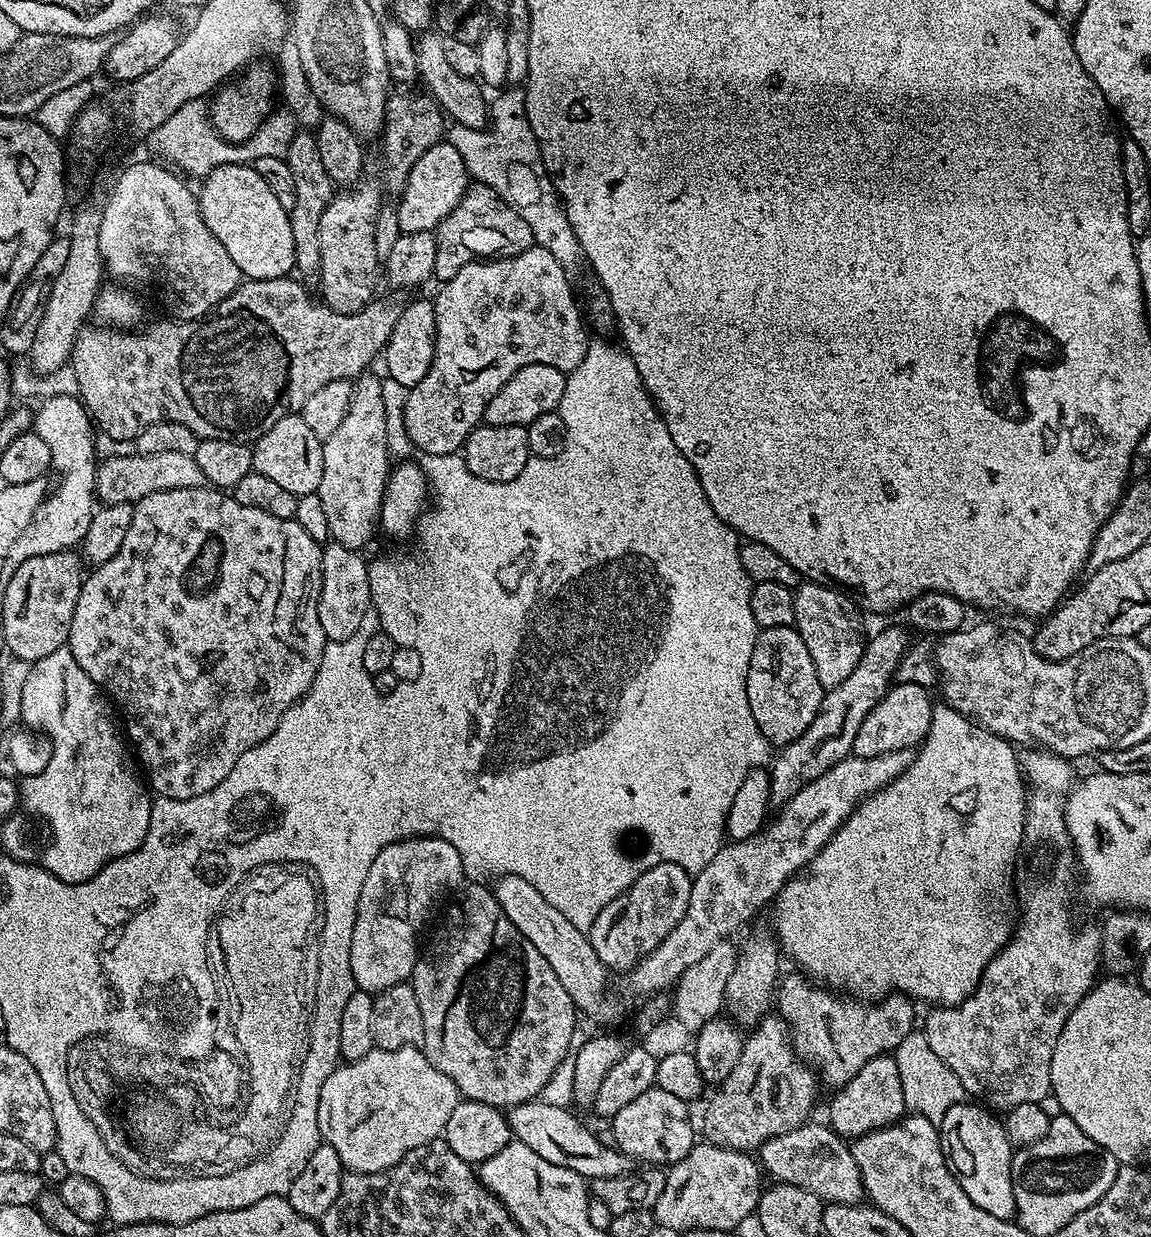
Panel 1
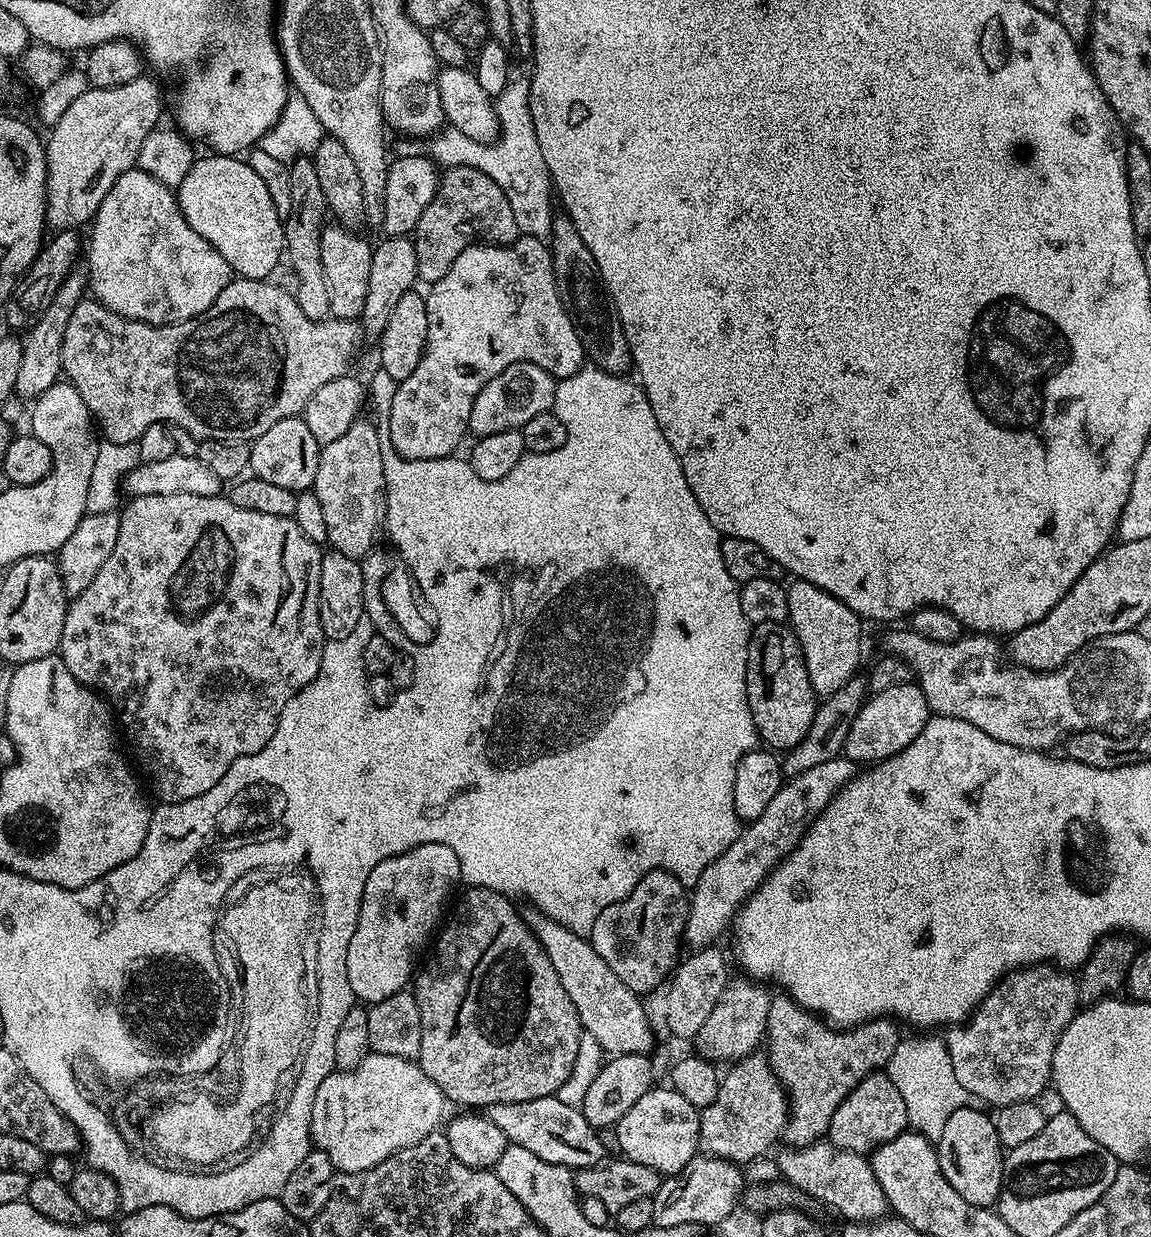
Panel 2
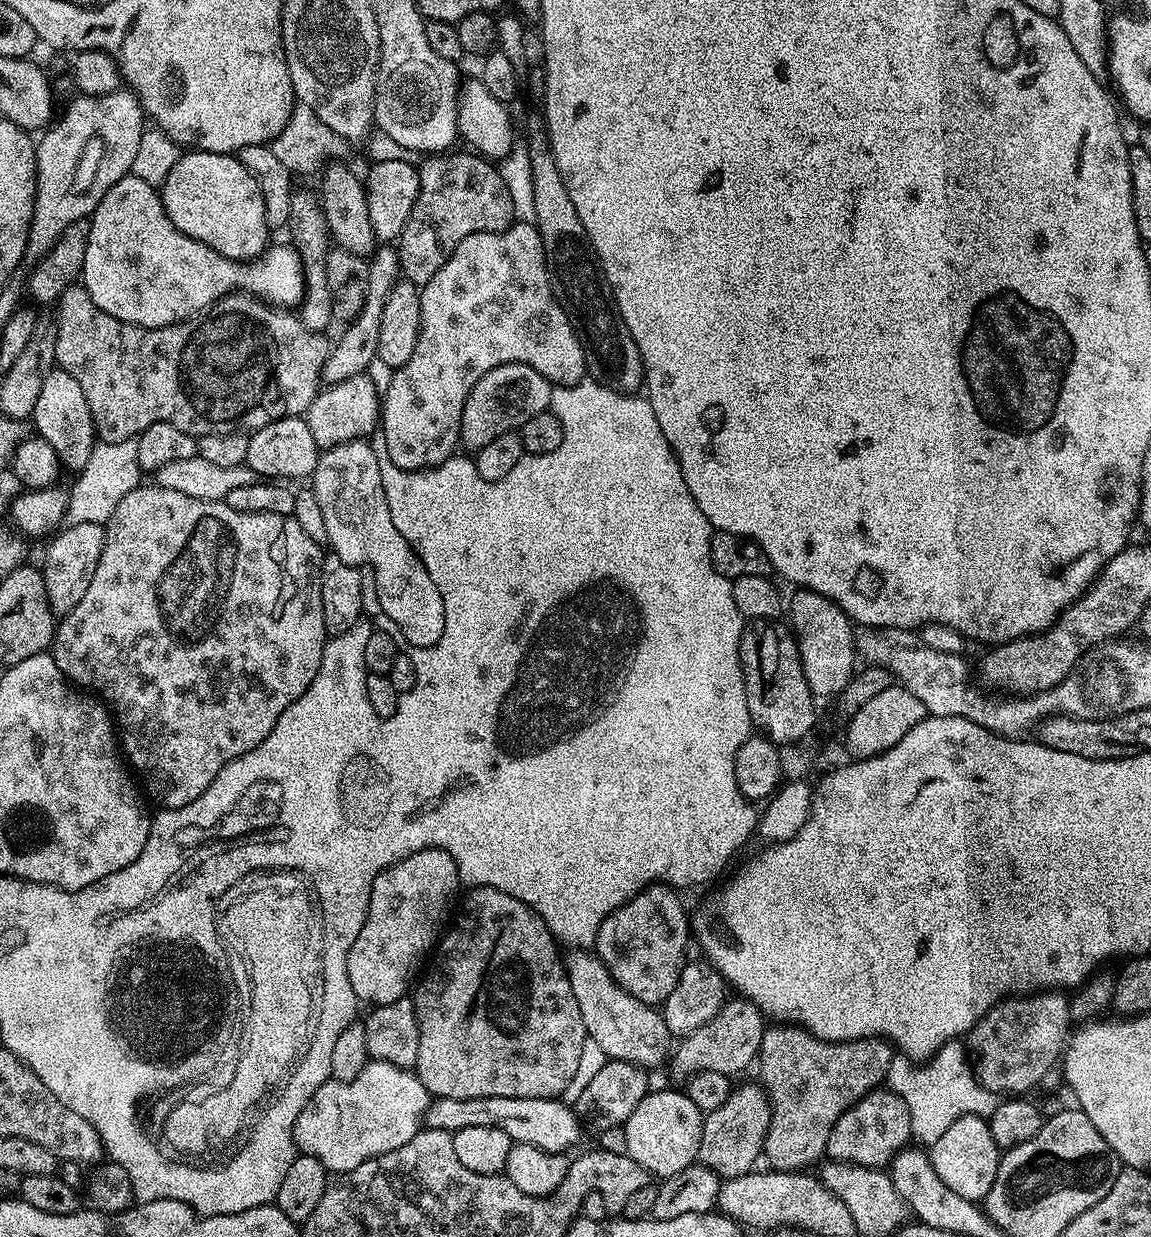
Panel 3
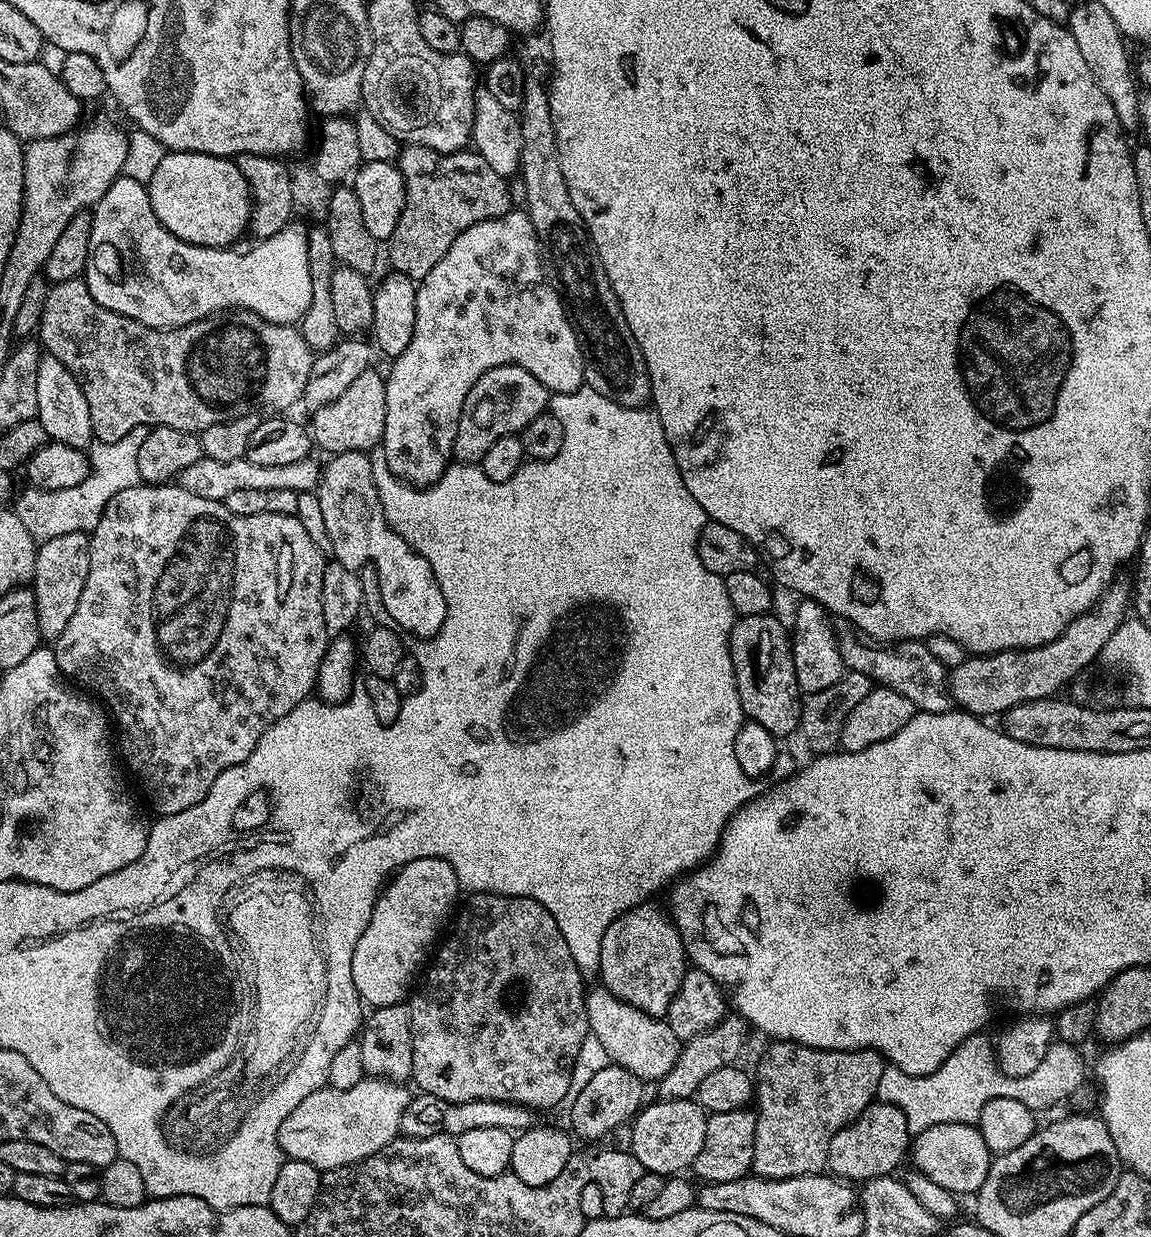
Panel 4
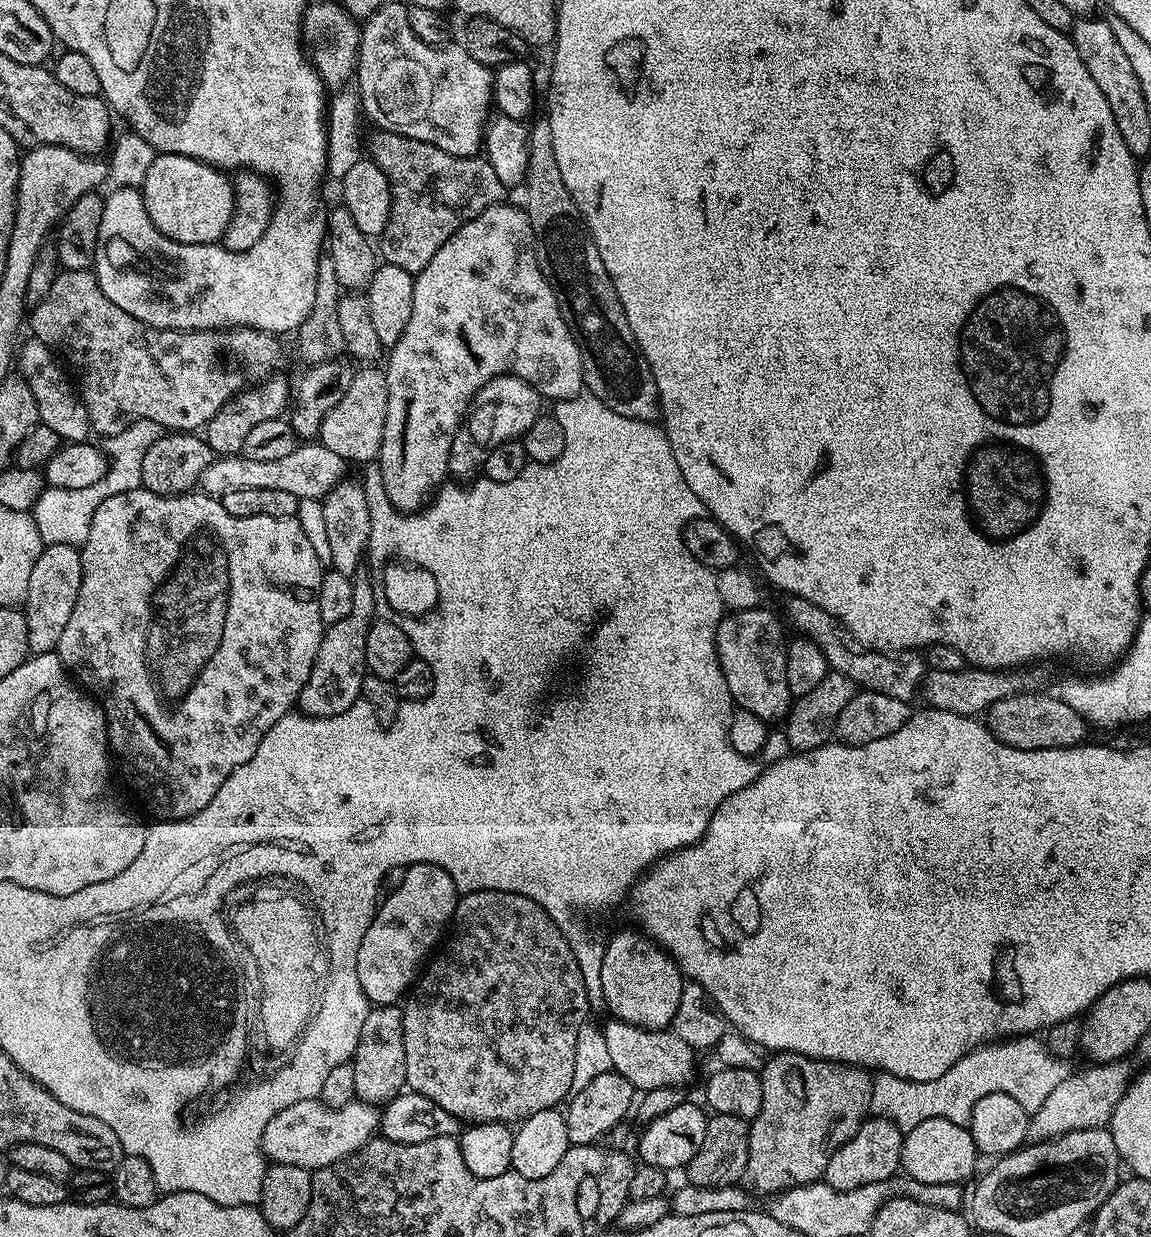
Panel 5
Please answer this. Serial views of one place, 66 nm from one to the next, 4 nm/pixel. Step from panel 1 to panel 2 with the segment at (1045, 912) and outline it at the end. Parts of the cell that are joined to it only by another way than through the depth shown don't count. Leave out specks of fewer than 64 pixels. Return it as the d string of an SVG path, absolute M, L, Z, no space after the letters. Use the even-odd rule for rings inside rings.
M1051 963L1033 964L1031 968L1017 968L997 980L996 985L986 994L986 998L977 1006L967 1021L959 1026L947 1029L948 1036L943 1037L948 1048L950 1060L954 1066L954 1075L958 1082L977 1101L985 1100L999 1110L1014 1102L1036 1100L1044 1087L1049 1087L1052 1079L1054 1050L1062 1030L1074 1019L1081 1007L1078 998L1078 980L1071 971L1053 966Z

